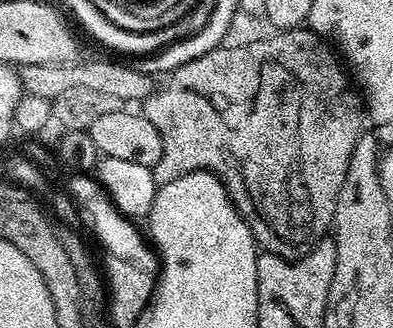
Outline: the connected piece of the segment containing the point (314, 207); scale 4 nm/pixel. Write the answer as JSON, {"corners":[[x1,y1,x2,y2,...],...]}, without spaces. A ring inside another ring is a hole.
{"corners":[[310,28,271,32,268,38,259,38,256,42,245,43,244,46,231,45,221,45,213,52,205,52,205,56,197,56,197,60,189,60,189,64,181,64,181,68,171,71,164,81,168,82,160,90,159,87,154,89,142,103,141,113,149,120,149,124,153,124,153,128,157,128,161,136,161,160,157,160,153,168,155,181,162,184,169,180,177,180,177,176,185,176,194,170,207,170,210,174,216,174,223,181,223,187,231,197,232,204,239,209,239,215,249,224,256,243,266,253,292,260,301,258,321,239,328,237,332,229,337,196,341,192,341,184,345,184,345,172,349,172,349,160,353,156,353,148,365,132,363,126,365,106,336,51]]}

